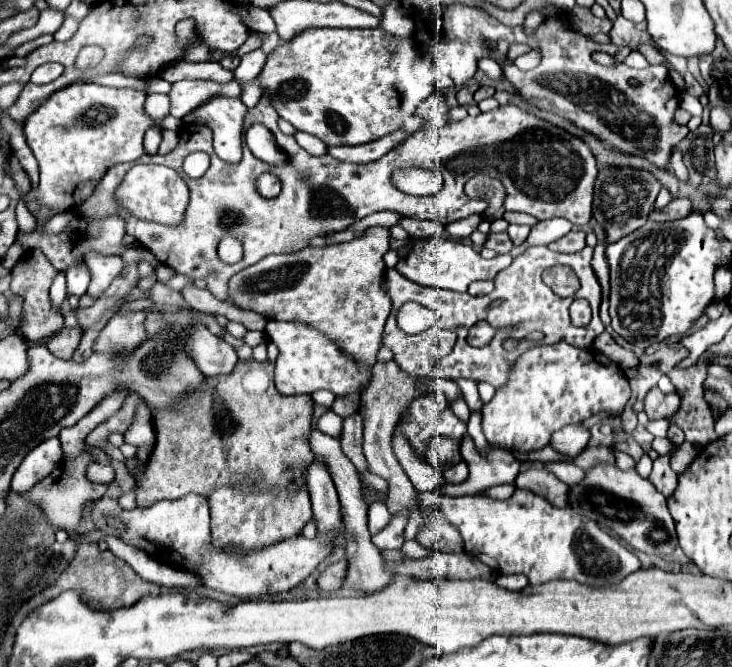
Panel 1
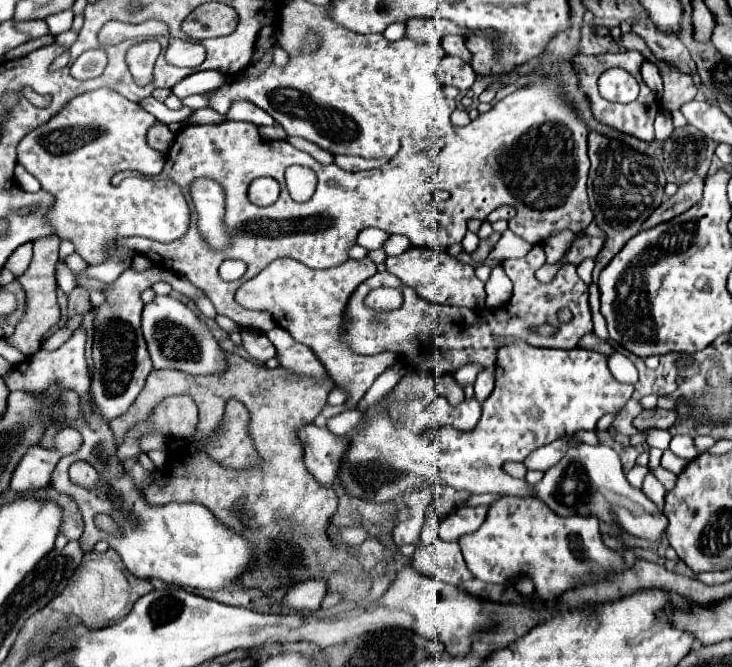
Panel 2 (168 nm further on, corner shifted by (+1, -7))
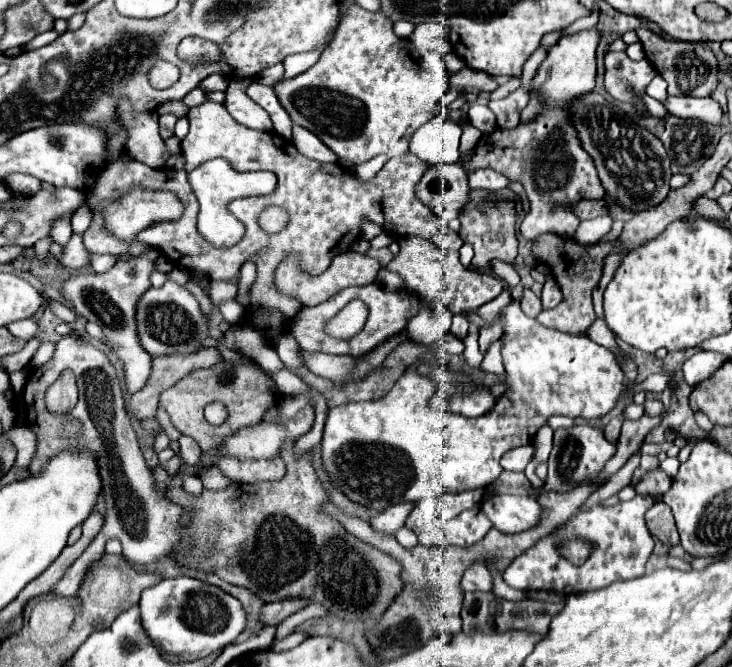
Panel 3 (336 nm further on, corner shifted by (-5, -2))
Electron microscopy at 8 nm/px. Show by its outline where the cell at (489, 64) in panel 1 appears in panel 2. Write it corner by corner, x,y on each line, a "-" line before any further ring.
446,35
442,39
442,47
444,47
446,55
456,55
456,57
464,59
466,63
470,63
470,51
466,49
466,39
462,35

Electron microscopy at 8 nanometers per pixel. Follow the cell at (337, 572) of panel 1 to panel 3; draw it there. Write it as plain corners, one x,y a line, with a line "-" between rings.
302,598
278,600
278,602
272,602
272,604
264,604
262,612
260,612
260,624
264,624
264,626
278,626
284,618
288,618
294,612
298,612
304,606
306,606
306,602

